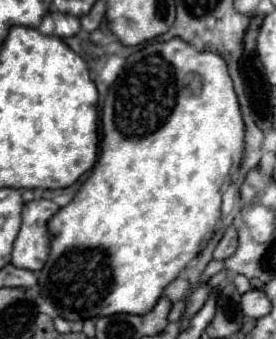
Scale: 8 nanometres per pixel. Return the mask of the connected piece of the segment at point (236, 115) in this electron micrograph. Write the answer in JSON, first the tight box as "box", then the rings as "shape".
{"box":[39,37,245,321],"shape":[[[175,37],[171,41],[153,41],[133,53],[119,79],[109,87],[107,99],[103,103],[101,111],[101,125],[103,125],[103,139],[101,139],[101,155],[99,161],[93,167],[93,173],[87,177],[79,193],[71,199],[69,205],[61,207],[53,217],[51,223],[47,223],[47,229],[51,231],[51,255],[47,263],[43,265],[43,271],[39,271],[39,289],[45,299],[49,299],[59,315],[67,321],[85,321],[91,317],[107,317],[115,313],[129,313],[129,315],[145,315],[155,307],[159,297],[163,295],[163,289],[185,269],[185,265],[207,245],[211,239],[217,221],[221,219],[221,195],[231,183],[233,171],[237,171],[241,159],[243,159],[243,133],[245,125],[239,111],[239,101],[233,91],[233,81],[227,73],[227,63],[219,53],[195,51],[189,43]]]}

